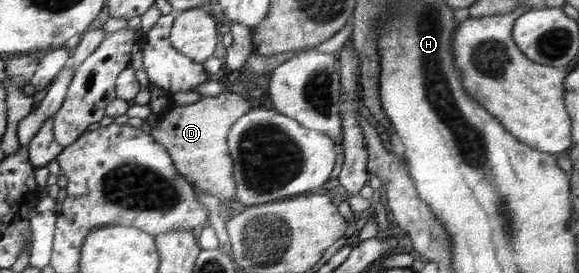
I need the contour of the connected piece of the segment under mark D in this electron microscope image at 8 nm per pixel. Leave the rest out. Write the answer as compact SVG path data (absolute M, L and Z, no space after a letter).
M232 91L215 96L201 96L193 104L172 105L159 116L159 121L151 128L153 135L173 156L175 167L183 179L195 184L195 188L219 200L229 200L236 204L234 162L230 154L229 135L233 126L245 114L253 110L253 105Z

